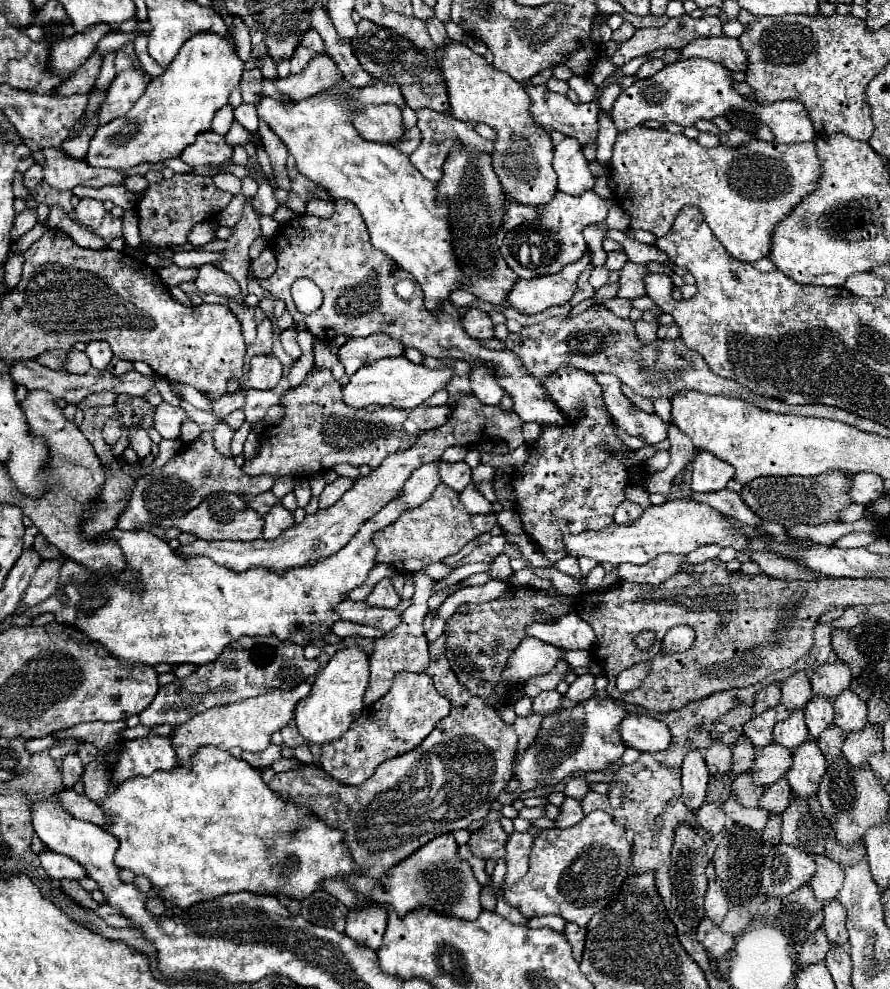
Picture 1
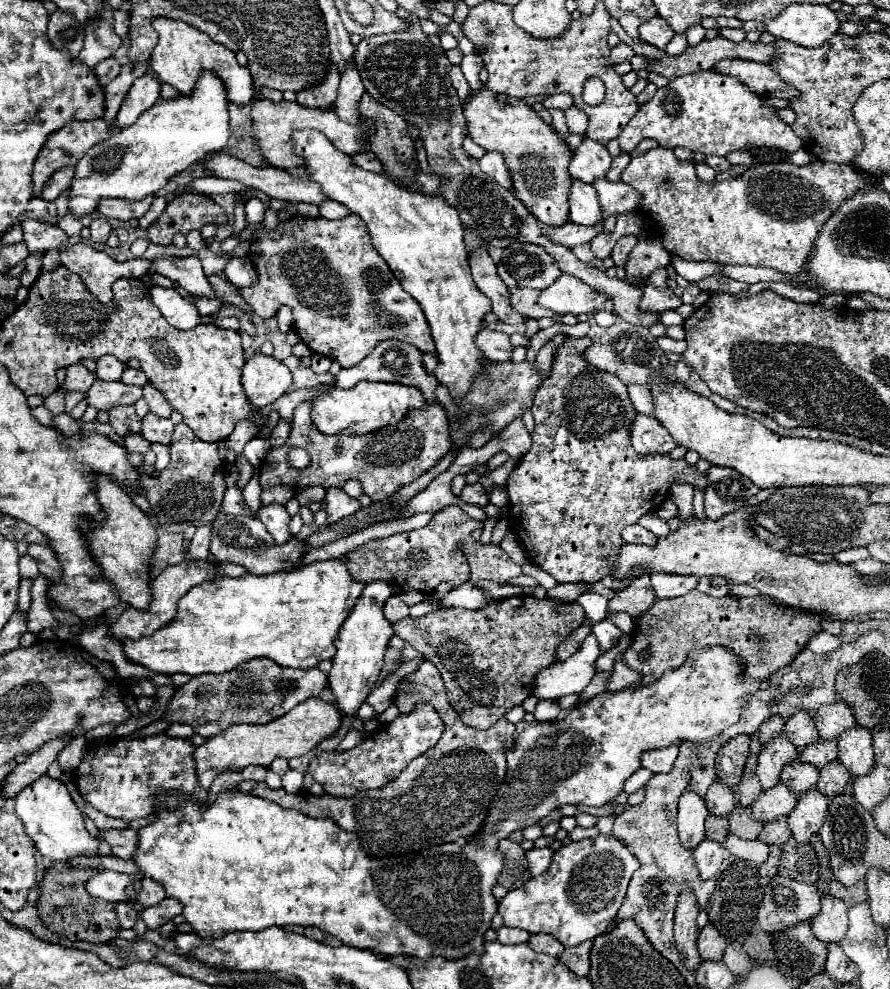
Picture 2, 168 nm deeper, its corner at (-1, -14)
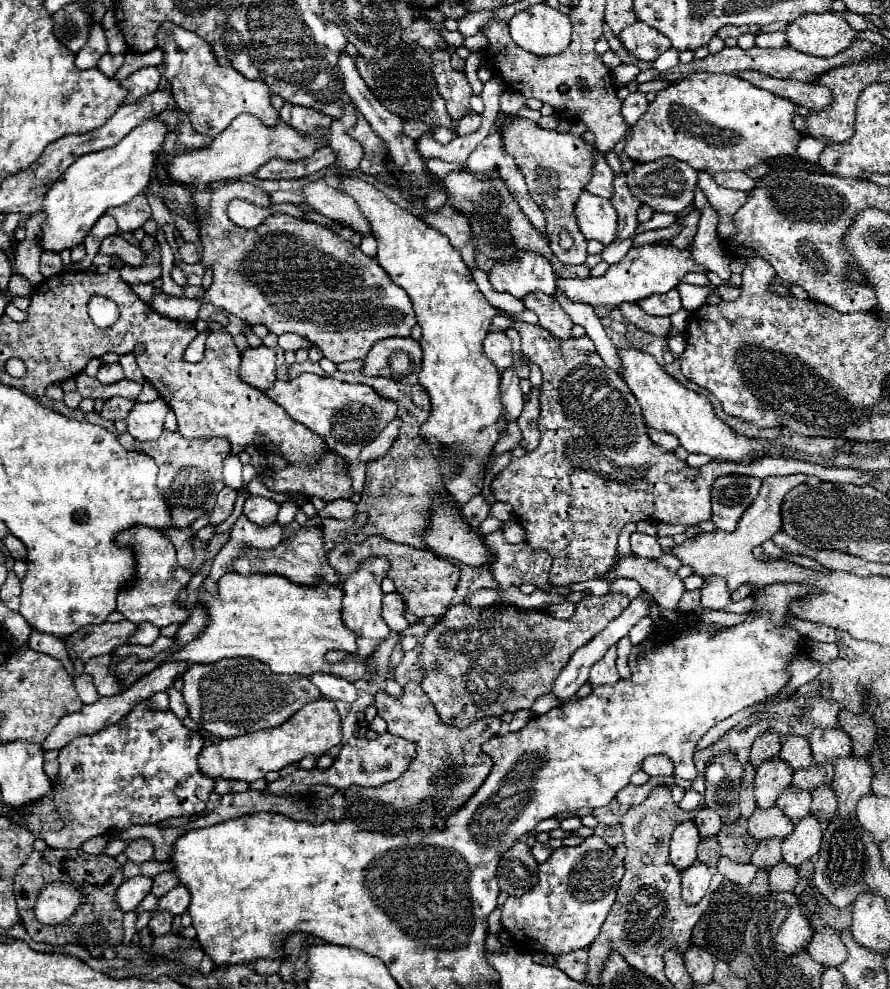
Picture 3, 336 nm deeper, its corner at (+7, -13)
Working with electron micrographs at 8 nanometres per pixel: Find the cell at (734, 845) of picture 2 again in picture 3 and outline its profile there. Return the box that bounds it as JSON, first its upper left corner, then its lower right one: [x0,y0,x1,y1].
[717,857,757,887]

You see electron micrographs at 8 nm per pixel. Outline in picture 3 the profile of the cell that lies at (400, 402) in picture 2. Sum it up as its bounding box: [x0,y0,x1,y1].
[265,373,397,465]

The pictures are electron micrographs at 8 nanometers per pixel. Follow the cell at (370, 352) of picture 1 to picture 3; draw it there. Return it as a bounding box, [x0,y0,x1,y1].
[363,337,421,381]

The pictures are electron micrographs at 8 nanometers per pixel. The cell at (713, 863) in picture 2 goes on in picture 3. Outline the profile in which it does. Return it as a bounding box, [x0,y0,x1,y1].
[681,863,711,905]

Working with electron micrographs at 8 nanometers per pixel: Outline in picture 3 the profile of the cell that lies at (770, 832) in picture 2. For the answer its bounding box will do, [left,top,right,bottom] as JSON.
[751,839,781,869]

